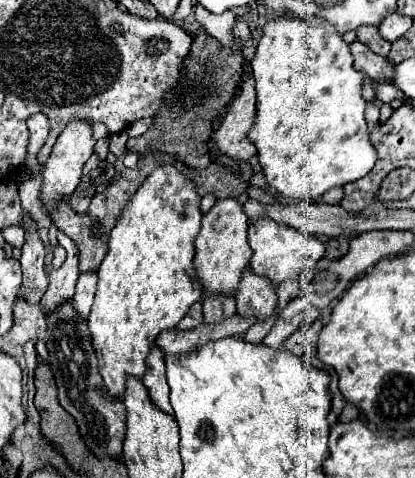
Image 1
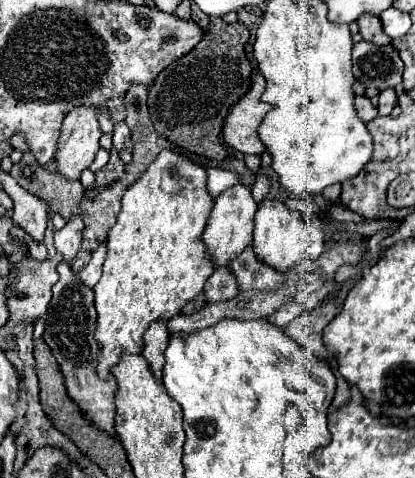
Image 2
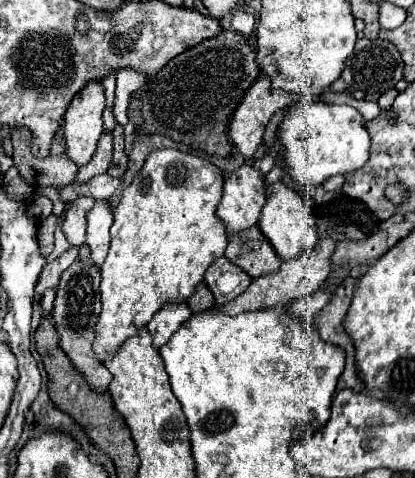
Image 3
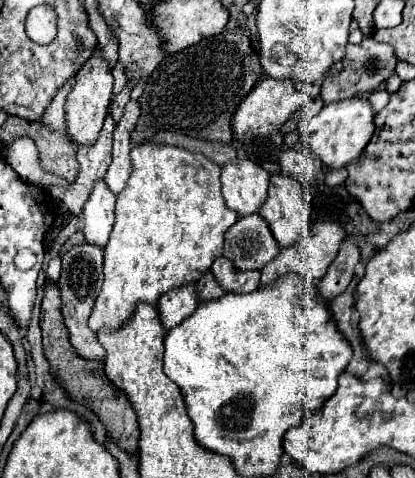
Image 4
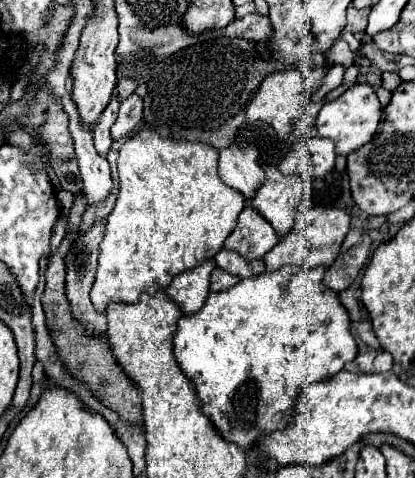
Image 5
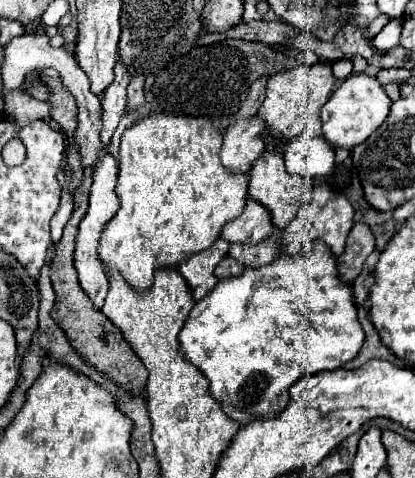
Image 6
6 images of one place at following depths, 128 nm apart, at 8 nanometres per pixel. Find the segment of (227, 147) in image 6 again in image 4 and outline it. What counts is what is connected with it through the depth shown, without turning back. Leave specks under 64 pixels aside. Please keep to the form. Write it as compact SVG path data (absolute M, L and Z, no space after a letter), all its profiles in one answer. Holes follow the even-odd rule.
M250 160L226 164L222 168L222 194L226 206L234 210L238 218L258 212L266 200L268 180L270 174Z

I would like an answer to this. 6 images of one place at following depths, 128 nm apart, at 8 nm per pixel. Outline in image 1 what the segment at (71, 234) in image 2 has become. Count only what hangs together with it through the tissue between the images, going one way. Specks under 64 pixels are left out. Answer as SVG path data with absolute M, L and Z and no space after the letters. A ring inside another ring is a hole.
M58 232L58 244L68 252L66 262L58 270L48 270L50 286L40 300L40 306L44 314L54 312L60 304L68 302L74 296L76 280L78 280L78 248L72 238L68 238L64 232Z

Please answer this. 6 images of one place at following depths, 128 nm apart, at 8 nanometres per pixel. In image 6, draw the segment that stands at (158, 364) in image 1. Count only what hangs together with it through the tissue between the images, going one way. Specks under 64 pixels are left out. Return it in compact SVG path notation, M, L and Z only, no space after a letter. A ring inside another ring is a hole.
M218 238L212 248L198 252L196 256L192 256L190 260L186 260L178 266L178 272L190 286L194 300L204 298L218 284L218 280L214 276L214 268L226 256L228 248L230 248L230 244L222 238Z

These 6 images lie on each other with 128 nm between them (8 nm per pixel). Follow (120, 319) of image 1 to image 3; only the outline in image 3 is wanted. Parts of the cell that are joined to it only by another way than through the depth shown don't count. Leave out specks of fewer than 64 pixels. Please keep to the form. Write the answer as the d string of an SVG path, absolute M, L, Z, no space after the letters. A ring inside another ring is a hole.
M174 148L154 150L142 170L134 176L132 184L124 188L122 200L114 210L114 224L110 228L110 252L100 268L102 284L102 312L96 324L94 352L100 362L106 362L120 344L144 328L152 316L170 302L186 302L196 286L204 280L208 266L224 256L228 236L224 224L216 218L216 204L222 196L222 170L206 158L180 152Z

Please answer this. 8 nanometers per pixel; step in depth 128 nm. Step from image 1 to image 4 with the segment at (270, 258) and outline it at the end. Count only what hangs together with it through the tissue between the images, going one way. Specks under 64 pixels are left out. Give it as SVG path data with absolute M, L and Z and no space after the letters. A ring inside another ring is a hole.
M272 174L270 176L270 186L268 186L268 198L262 204L258 212L270 226L276 242L282 248L288 248L296 244L296 240L302 240L302 236L308 236L310 230L310 220L312 220L312 205L304 200L304 188L300 186L298 180L284 176L284 174Z

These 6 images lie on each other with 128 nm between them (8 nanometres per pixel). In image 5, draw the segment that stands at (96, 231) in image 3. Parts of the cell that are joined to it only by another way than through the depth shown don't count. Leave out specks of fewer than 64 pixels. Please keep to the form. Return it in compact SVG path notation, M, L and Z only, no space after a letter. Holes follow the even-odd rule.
M64 96L64 110L70 118L70 134L74 140L74 150L80 166L80 174L84 180L84 196L88 200L88 206L98 206L108 198L112 192L112 176L110 176L110 166L108 160L102 158L92 144L92 130L80 124L76 106L70 96Z

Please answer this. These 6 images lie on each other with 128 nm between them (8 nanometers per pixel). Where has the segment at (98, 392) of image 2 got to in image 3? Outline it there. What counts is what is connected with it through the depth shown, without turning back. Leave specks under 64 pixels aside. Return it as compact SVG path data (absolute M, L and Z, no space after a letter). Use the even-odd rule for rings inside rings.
M74 262L68 270L64 270L58 290L56 290L56 300L54 300L54 310L52 310L54 328L60 336L60 348L70 358L72 366L86 378L90 388L94 392L108 392L112 374L100 360L96 360L94 350L92 350L98 314L100 314L100 270L92 262L88 264Z

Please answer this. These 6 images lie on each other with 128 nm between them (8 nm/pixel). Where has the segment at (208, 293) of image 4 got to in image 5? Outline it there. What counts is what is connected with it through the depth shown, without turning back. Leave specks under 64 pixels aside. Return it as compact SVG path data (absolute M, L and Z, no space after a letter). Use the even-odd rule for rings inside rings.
M214 268L212 270L212 276L210 276L210 292L220 292L220 290L228 290L232 288L240 278L238 276L232 276L220 268Z

